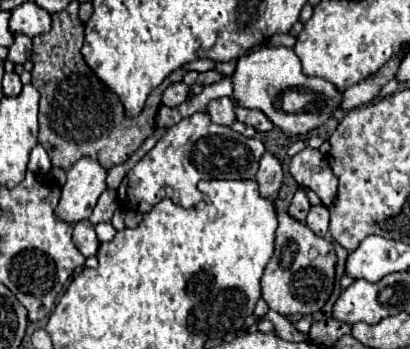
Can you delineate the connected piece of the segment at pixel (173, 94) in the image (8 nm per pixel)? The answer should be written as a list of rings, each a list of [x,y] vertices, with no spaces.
[[[183,82],[167,86],[167,90],[163,92],[163,104],[165,104],[165,106],[171,106],[171,108],[179,106],[179,104],[185,102],[187,98],[189,98],[189,86],[183,84]]]

